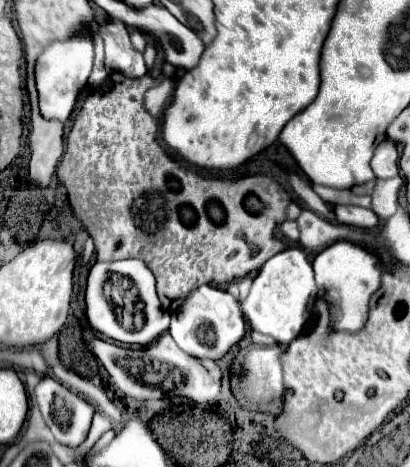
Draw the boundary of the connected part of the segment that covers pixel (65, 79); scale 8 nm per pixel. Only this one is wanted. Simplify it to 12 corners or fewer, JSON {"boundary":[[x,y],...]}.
{"boundary":[[82,28],[36,60],[44,118],[66,122],[88,82],[94,38]]}

